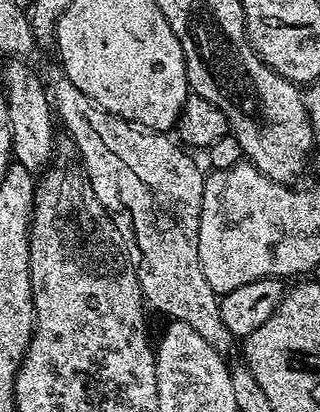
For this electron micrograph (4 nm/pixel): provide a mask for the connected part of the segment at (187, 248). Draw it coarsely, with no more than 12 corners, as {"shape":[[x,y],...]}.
{"shape":[[42,75],[145,304],[228,353],[198,261],[205,172],[171,134]]}

